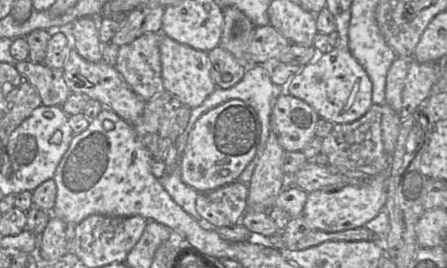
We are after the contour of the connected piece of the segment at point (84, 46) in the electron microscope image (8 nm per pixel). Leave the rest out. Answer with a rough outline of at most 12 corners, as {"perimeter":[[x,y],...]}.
{"perimeter":[[98,18],[71,25],[79,55],[101,62]]}

